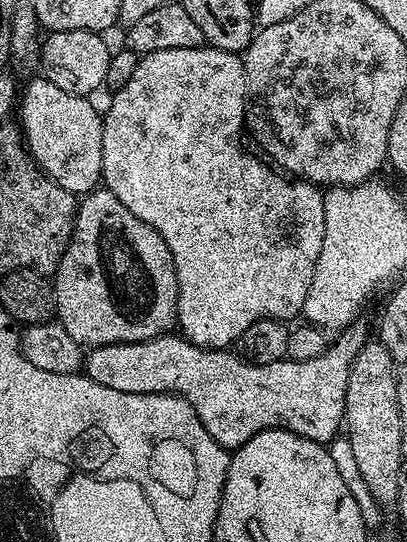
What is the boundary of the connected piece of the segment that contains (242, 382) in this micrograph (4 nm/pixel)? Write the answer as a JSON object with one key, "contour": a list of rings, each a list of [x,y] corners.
{"contour":[[[354,323],[336,334],[337,342],[330,344],[325,352],[315,359],[295,361],[286,359],[257,365],[233,351],[204,349],[192,345],[183,335],[162,335],[135,343],[111,343],[88,350],[83,361],[84,376],[90,377],[111,391],[124,393],[171,393],[185,397],[199,415],[203,427],[225,449],[236,451],[255,435],[268,429],[286,429],[303,435],[312,441],[328,443],[342,432],[345,419],[345,396],[349,372],[357,353],[367,343],[365,329],[361,323]]]}

